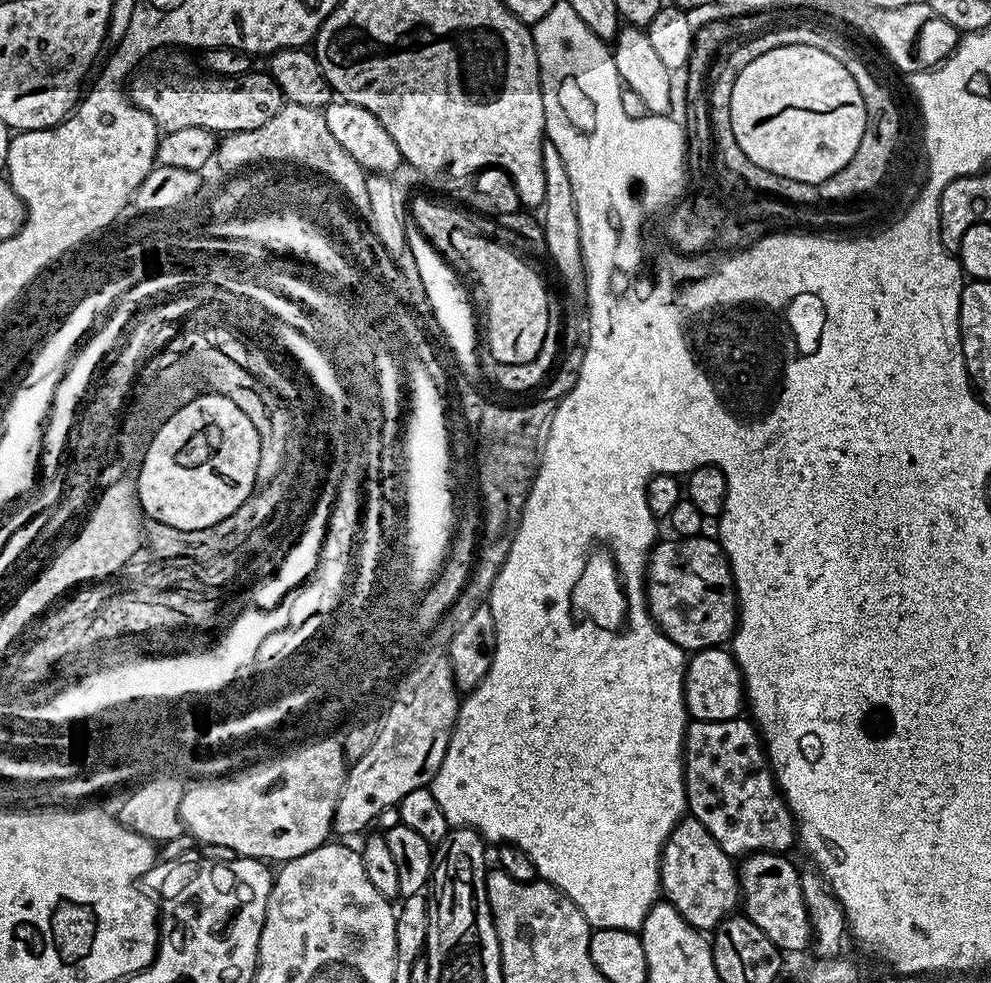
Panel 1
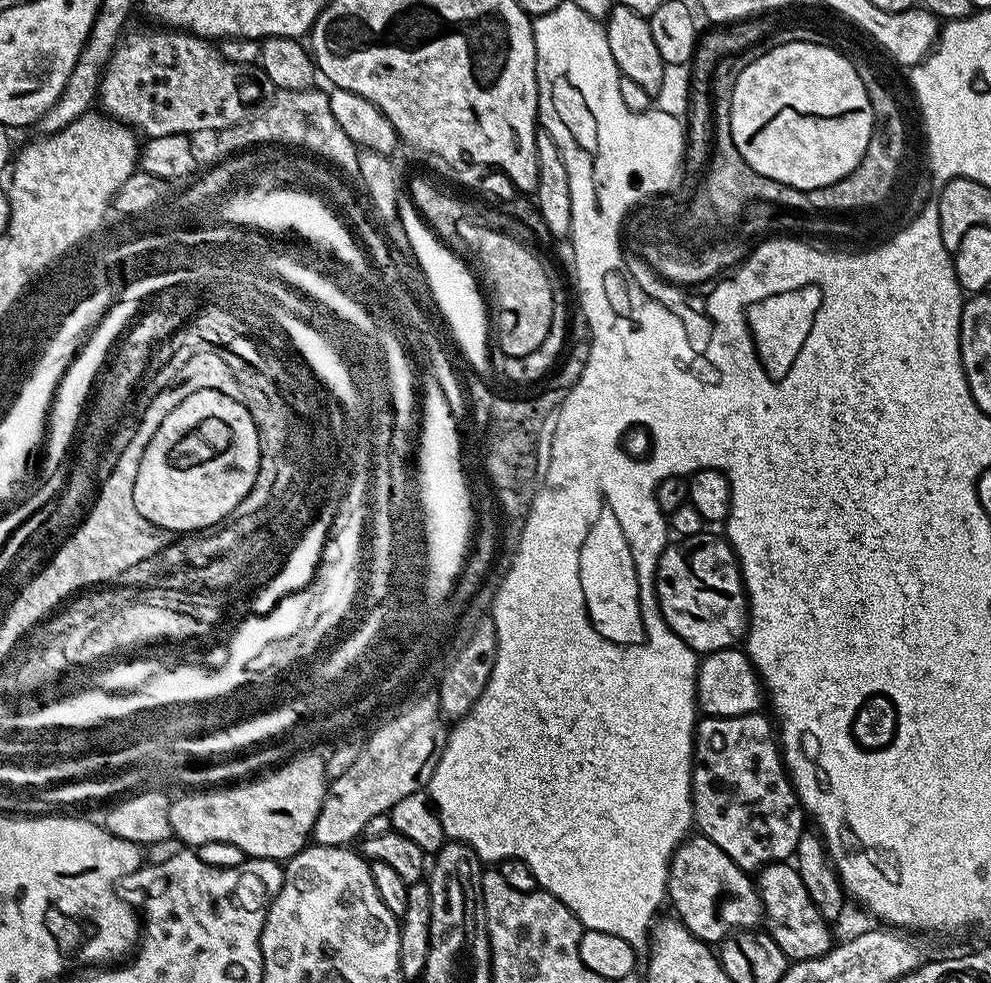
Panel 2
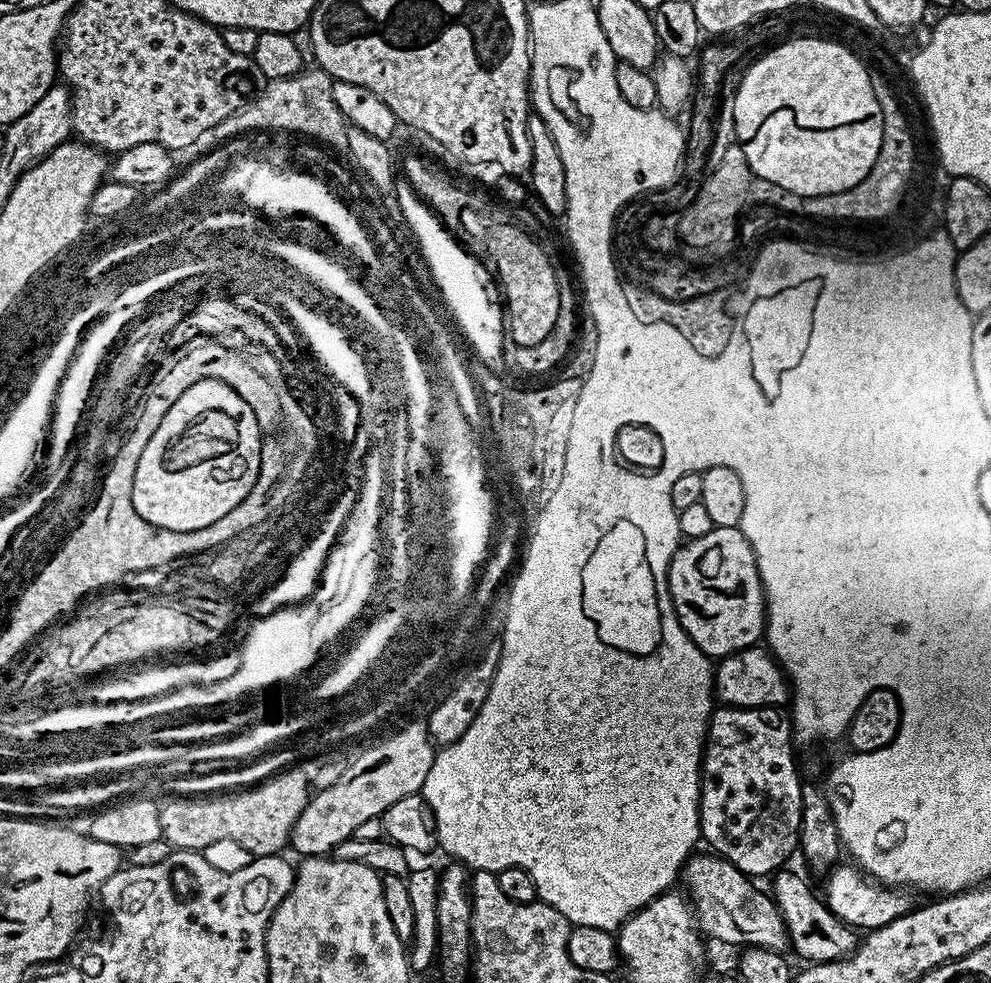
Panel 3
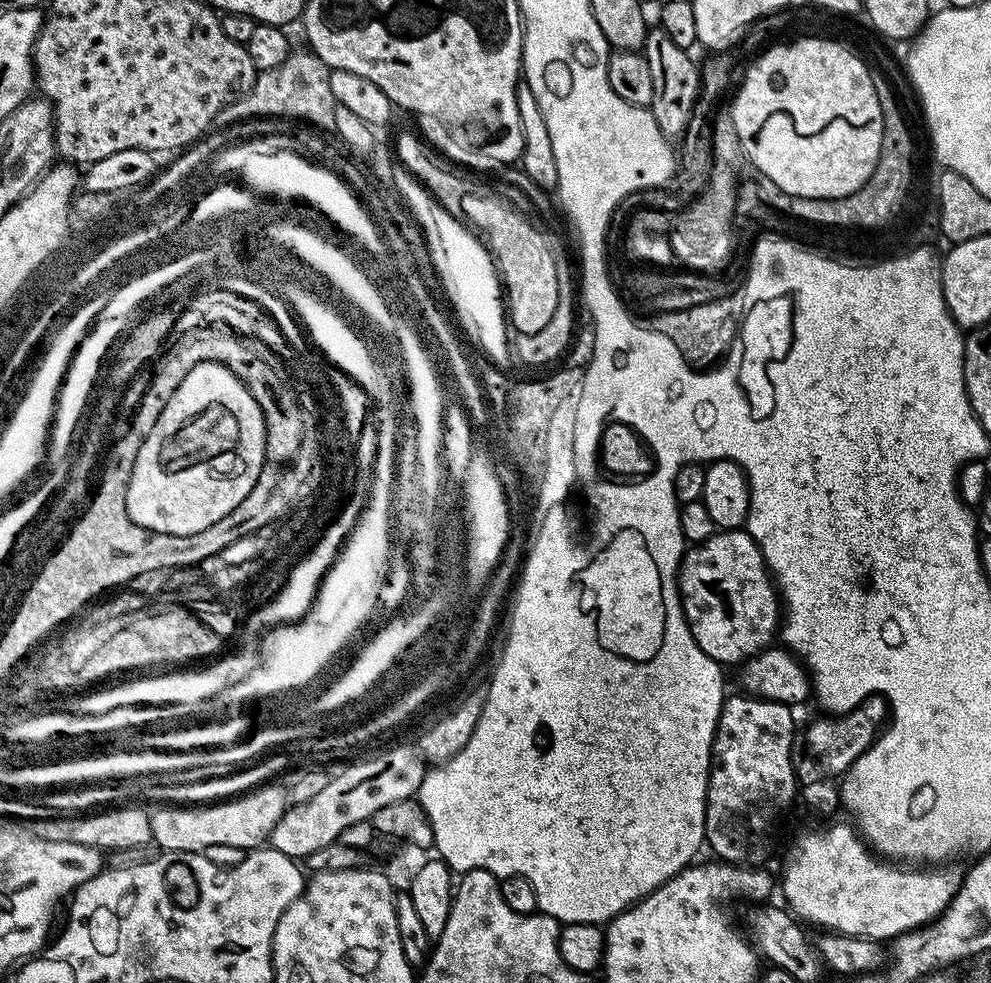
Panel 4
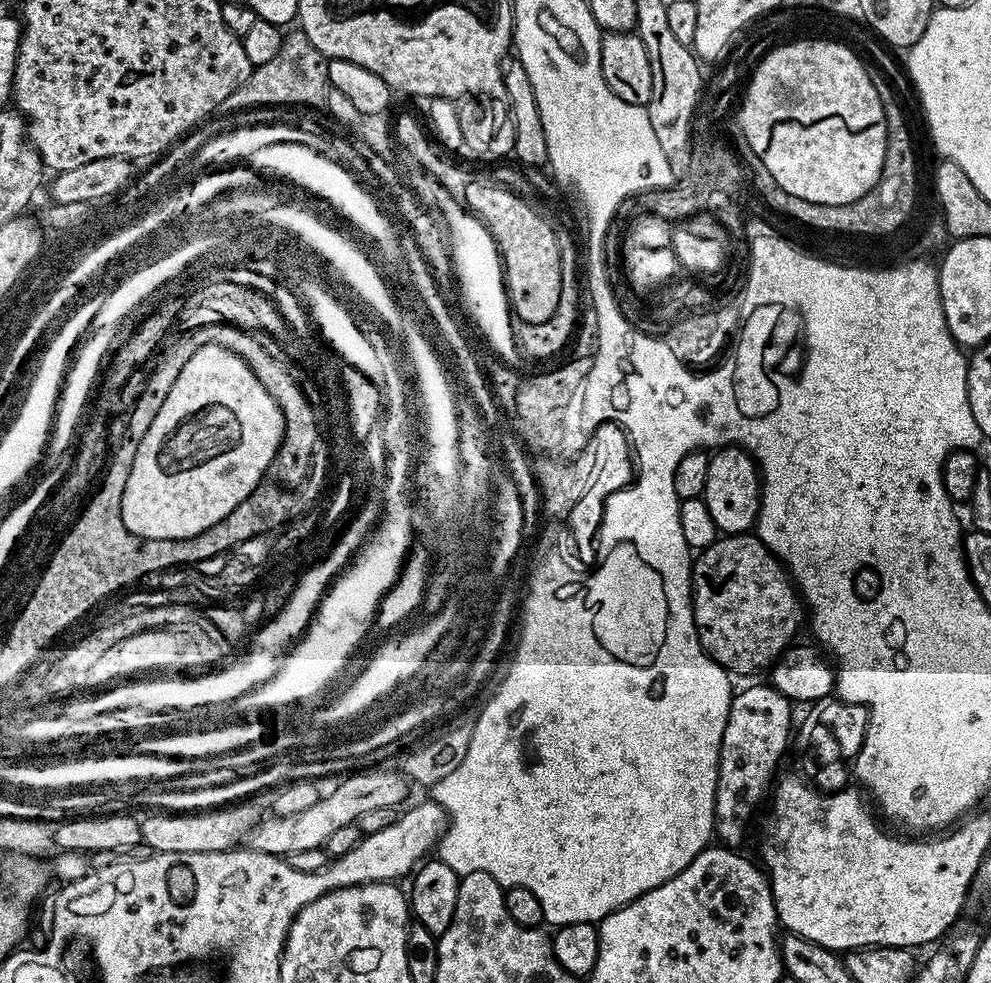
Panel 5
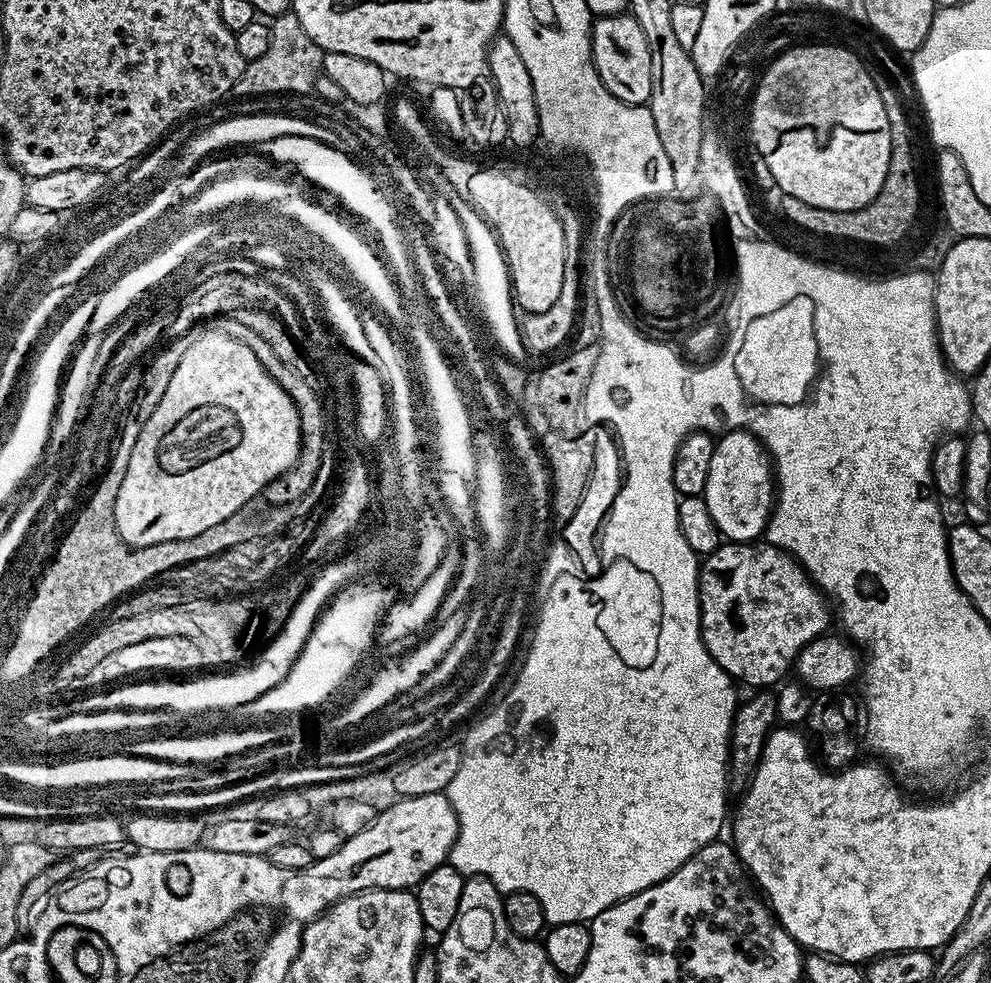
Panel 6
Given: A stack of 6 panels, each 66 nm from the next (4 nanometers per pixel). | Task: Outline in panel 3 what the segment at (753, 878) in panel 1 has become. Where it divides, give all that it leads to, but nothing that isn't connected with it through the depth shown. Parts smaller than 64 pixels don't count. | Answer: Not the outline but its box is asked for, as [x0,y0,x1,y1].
[771,870,858,964]

